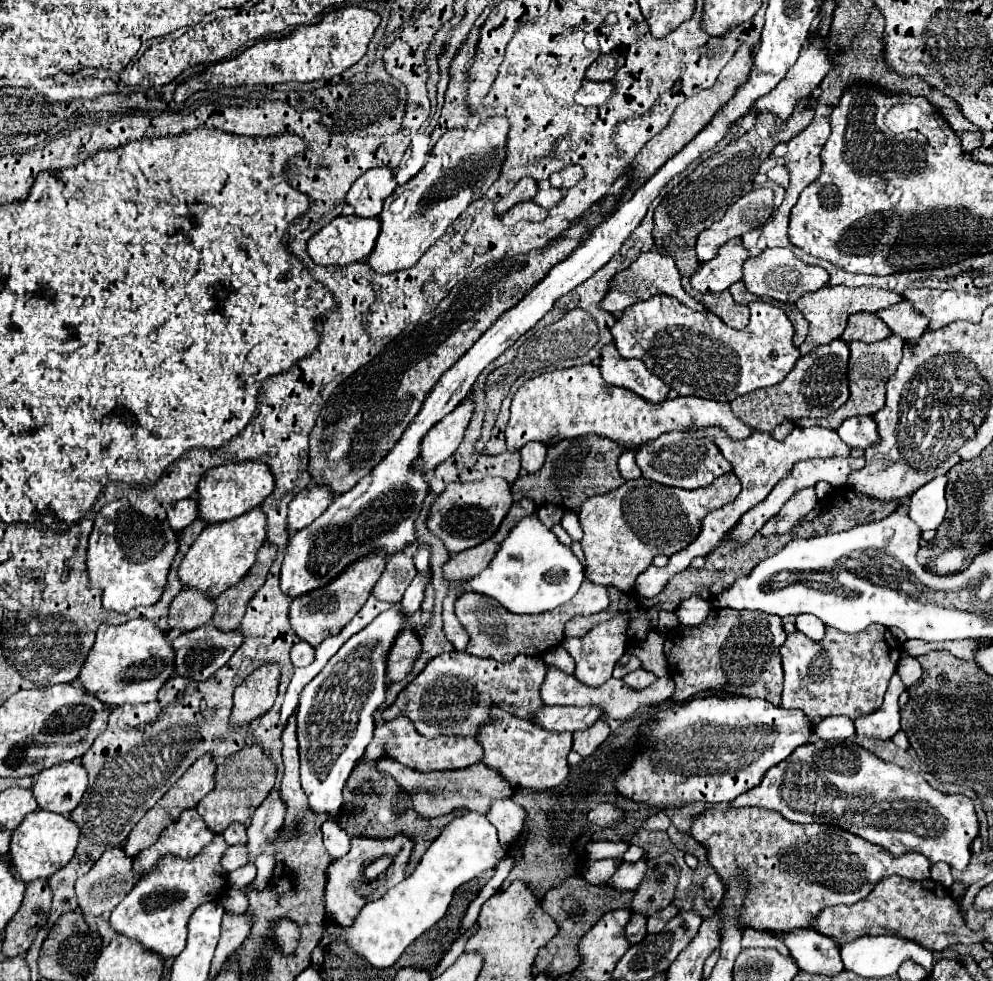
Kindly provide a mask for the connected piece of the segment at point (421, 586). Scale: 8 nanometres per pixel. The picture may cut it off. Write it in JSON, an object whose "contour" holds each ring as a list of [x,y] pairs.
{"contour":[[[430,569],[424,571],[424,573],[418,573],[418,575],[412,579],[412,583],[410,583],[410,587],[406,589],[404,599],[402,599],[402,603],[400,603],[402,613],[408,613],[408,617],[412,617],[412,615],[420,609],[430,579],[432,579],[432,571],[430,571]]]}

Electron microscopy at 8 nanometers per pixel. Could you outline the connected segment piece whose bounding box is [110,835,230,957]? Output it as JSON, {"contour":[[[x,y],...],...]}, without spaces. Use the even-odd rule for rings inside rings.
{"contour":[[[216,835],[196,857],[176,857],[172,853],[164,853],[158,859],[158,865],[152,869],[154,873],[148,873],[146,877],[142,877],[142,881],[138,879],[136,887],[118,903],[118,907],[112,911],[110,915],[110,925],[114,927],[114,931],[130,937],[130,939],[138,939],[142,941],[142,945],[146,945],[148,949],[154,949],[156,953],[164,955],[164,957],[178,957],[184,947],[186,947],[186,935],[188,935],[188,921],[192,917],[192,913],[202,905],[202,903],[210,903],[210,901],[218,901],[222,897],[222,893],[228,889],[228,873],[222,867],[222,857],[226,853],[230,845],[224,841],[222,835]]]}

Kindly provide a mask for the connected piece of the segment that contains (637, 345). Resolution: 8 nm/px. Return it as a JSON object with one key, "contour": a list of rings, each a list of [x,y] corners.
{"contour":[[[666,295],[652,297],[650,301],[640,301],[630,309],[626,309],[624,315],[612,327],[612,337],[622,357],[644,361],[646,367],[656,377],[666,381],[666,385],[670,385],[670,389],[678,391],[680,395],[694,395],[702,399],[730,403],[738,395],[746,395],[756,389],[780,383],[790,373],[790,369],[794,369],[796,361],[802,357],[792,341],[794,327],[782,309],[764,301],[754,301],[748,307],[750,307],[750,323],[746,329],[738,331],[724,325],[710,311],[702,311],[702,313],[692,311],[674,297],[666,297]]]}

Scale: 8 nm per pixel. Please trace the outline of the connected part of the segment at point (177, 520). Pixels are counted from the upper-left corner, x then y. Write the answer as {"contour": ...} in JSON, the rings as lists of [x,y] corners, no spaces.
{"contour":[[[182,499],[168,507],[168,521],[174,531],[186,529],[198,517],[198,501],[196,499]]]}

